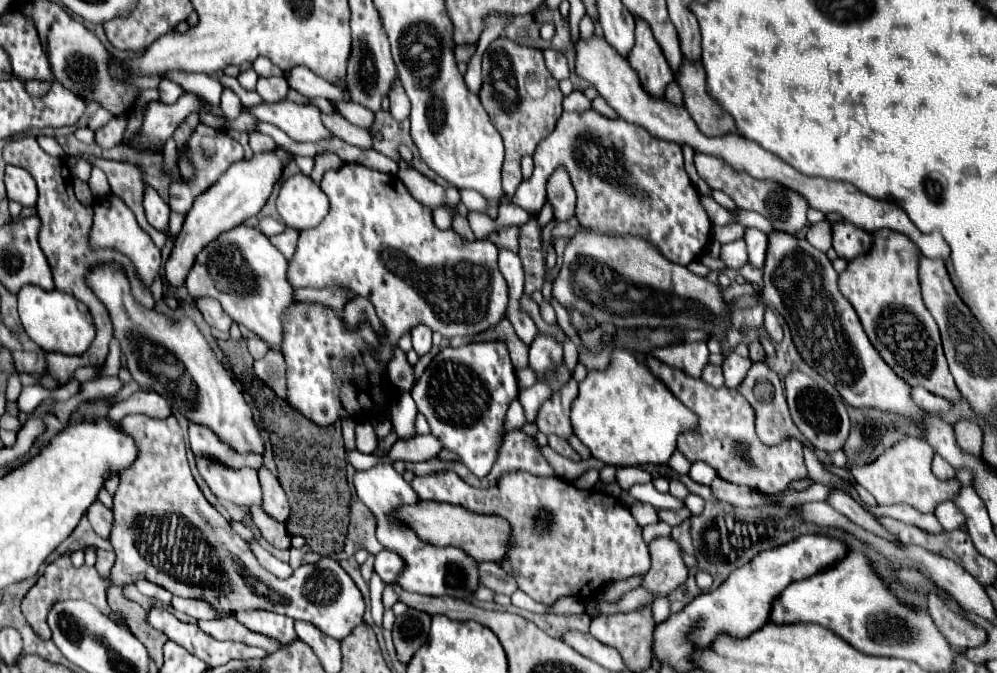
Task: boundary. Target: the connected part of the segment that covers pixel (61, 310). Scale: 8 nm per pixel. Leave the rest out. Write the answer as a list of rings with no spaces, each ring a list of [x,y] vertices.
[[[24,286],[24,290],[18,294],[18,312],[26,334],[46,352],[82,354],[88,350],[96,336],[94,322],[86,304],[60,290],[46,292],[36,286]]]

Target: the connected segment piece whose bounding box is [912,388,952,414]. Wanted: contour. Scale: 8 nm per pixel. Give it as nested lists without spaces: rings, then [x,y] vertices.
[[[914,388],[914,390],[912,390],[912,398],[914,398],[914,402],[920,404],[924,410],[934,412],[934,414],[938,414],[938,410],[942,410],[942,414],[944,414],[946,410],[952,408],[952,404],[950,404],[948,400],[944,400],[944,398],[940,398],[940,396],[934,396],[932,392],[928,392],[928,390],[924,390],[924,388]]]

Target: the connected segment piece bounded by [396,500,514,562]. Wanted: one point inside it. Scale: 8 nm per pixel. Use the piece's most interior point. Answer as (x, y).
(485, 537)

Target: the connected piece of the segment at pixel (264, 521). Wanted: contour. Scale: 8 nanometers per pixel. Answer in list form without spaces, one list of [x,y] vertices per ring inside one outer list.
[[[250,506],[250,514],[270,544],[278,548],[290,548],[290,534],[286,532],[284,524],[276,522],[276,518],[270,518],[270,514],[264,514],[262,506]]]

